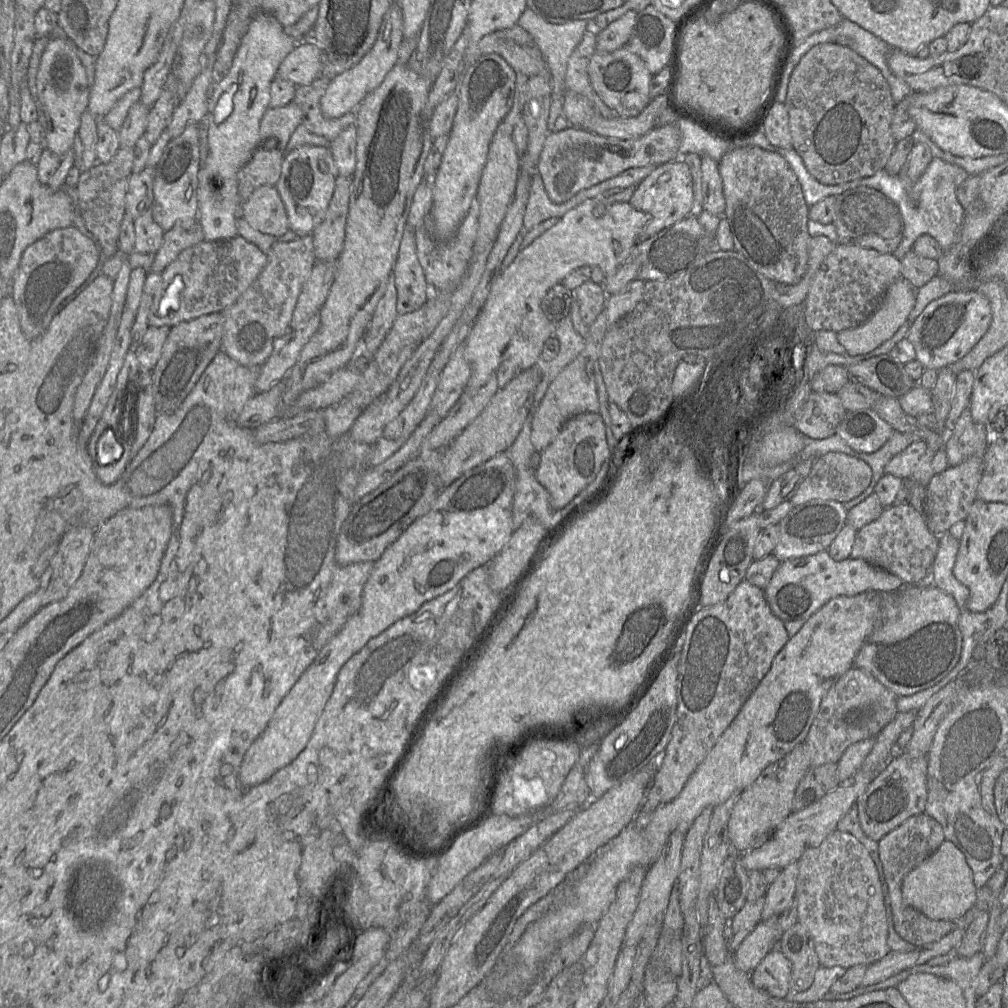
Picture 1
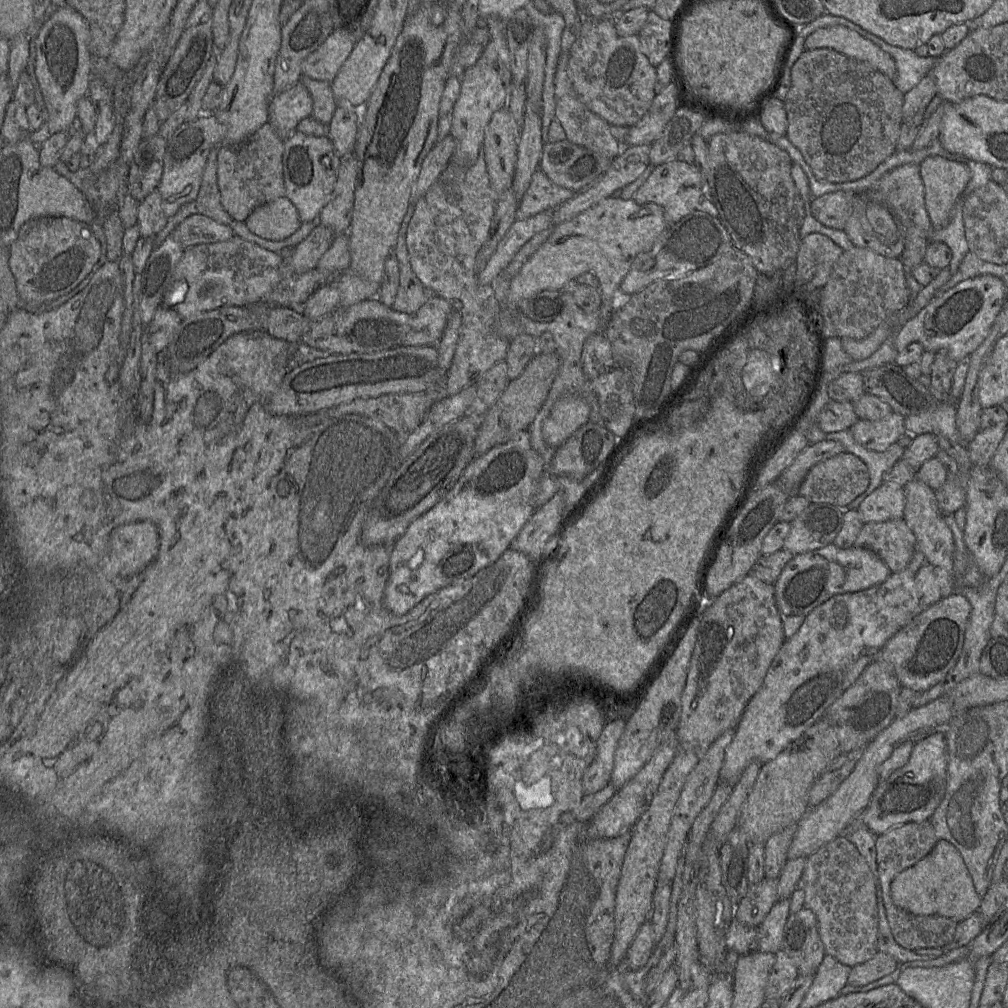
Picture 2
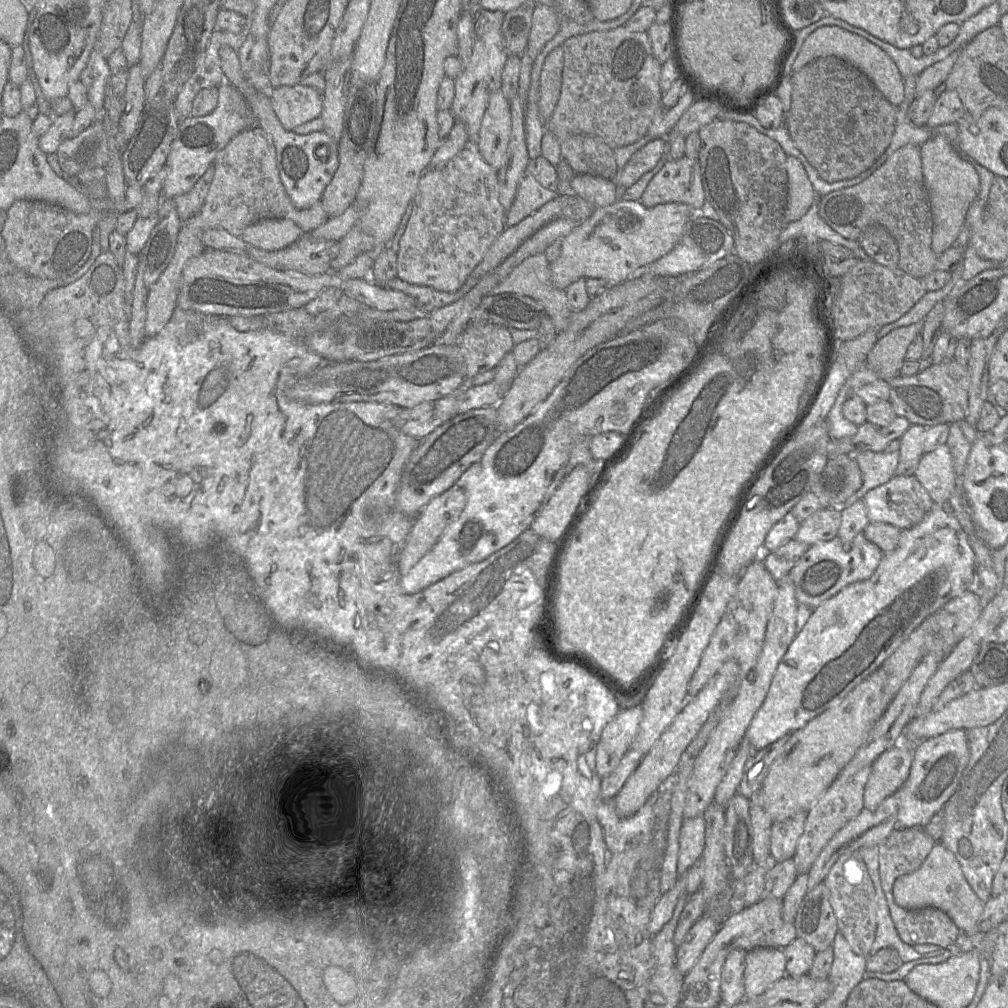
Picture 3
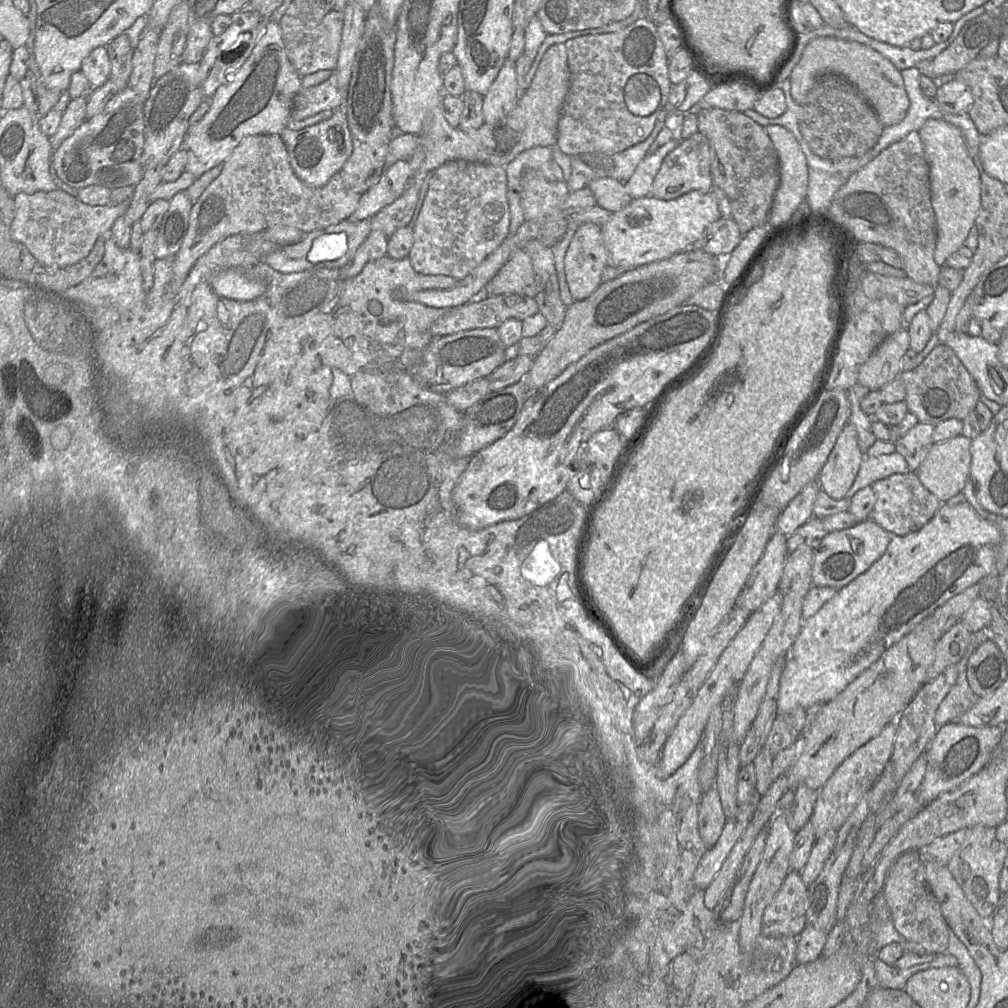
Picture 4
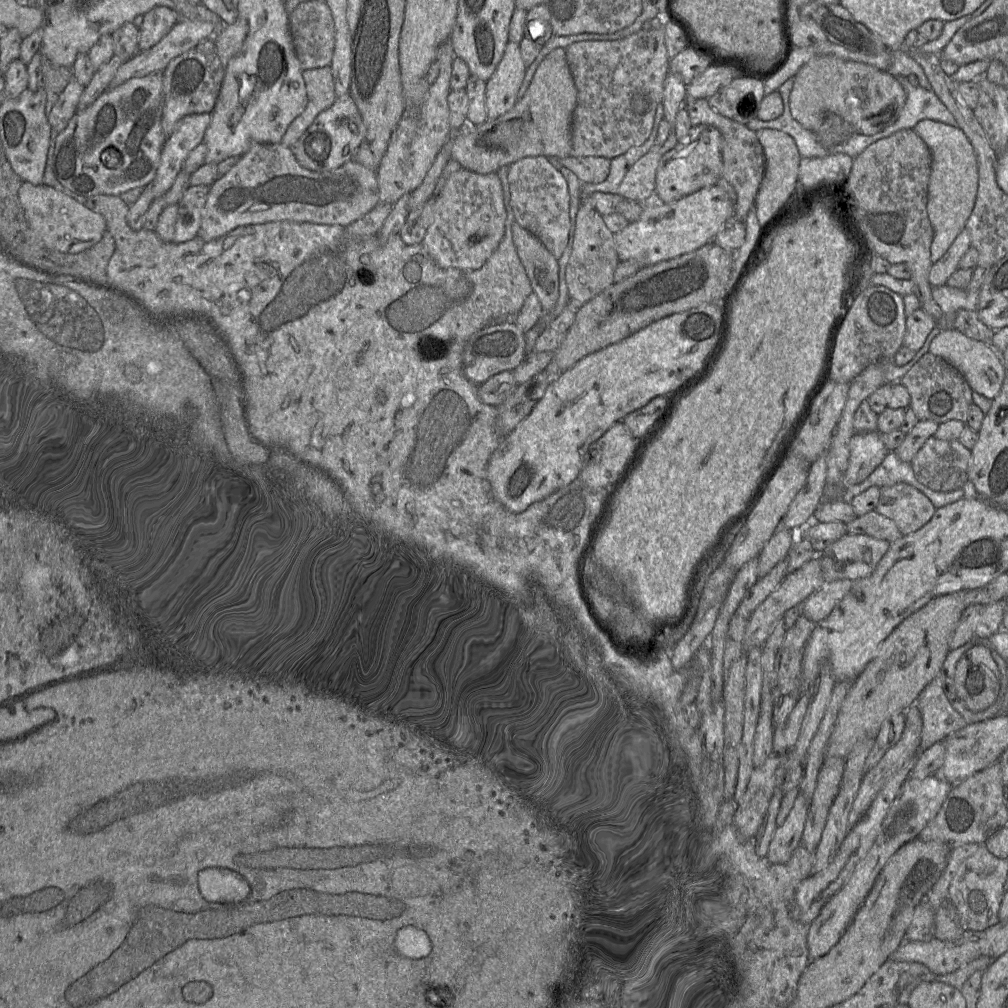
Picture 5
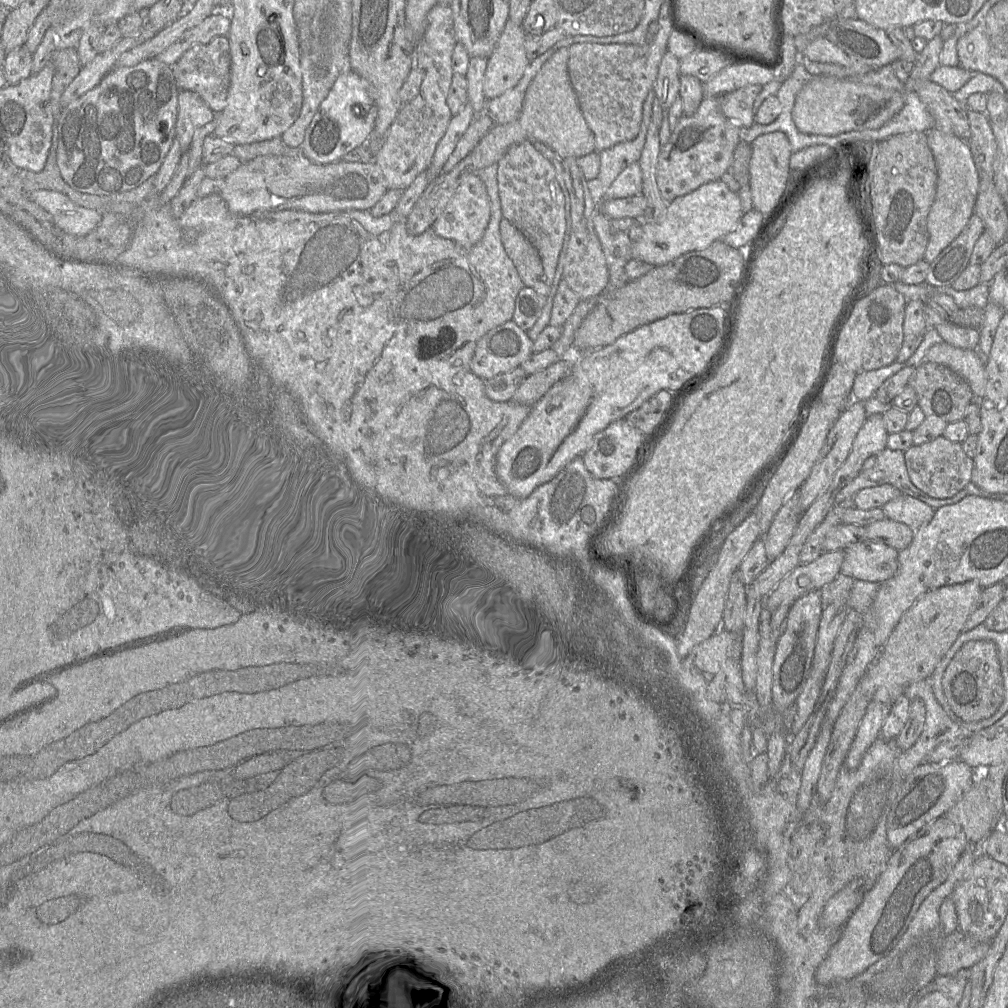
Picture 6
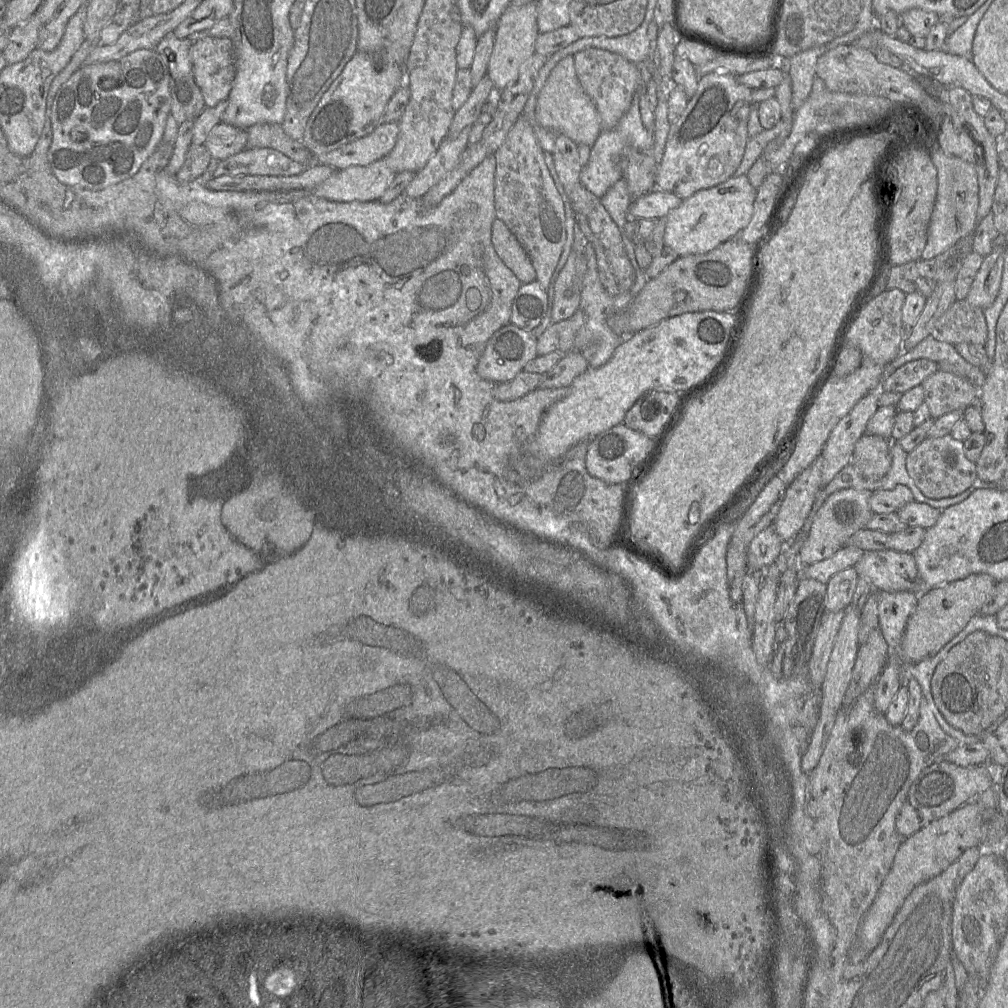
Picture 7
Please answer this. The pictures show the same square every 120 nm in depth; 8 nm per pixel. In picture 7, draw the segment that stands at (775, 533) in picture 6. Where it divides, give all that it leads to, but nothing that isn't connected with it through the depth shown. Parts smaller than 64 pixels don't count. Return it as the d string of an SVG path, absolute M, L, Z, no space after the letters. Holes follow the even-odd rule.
M821 454L787 486L781 507L773 526L781 540L787 544L802 529L815 496L821 489Z

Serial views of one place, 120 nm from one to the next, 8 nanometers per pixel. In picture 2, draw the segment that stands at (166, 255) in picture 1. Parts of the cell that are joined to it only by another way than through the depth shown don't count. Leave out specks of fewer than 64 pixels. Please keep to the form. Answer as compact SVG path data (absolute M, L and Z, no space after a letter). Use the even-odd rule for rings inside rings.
M196 214L180 222L169 235L186 249L199 244L227 241L234 233L227 225Z

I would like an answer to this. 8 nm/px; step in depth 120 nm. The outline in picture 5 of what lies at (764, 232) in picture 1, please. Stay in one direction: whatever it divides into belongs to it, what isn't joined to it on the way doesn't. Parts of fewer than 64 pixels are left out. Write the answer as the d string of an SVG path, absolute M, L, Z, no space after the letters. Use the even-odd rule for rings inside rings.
M700 98L693 103L684 102L692 126L701 124L711 125L717 128L722 135L722 172L721 177L727 180L736 192L734 215L741 221L745 221L750 208L754 205L756 195L762 182L765 171L765 155L757 138L756 132L746 125L735 122L714 111L707 99Z

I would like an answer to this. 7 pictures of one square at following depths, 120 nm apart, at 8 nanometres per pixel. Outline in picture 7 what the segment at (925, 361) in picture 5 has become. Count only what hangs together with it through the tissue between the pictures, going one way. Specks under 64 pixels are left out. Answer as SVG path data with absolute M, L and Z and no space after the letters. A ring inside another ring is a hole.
M940 369L925 378L921 386L933 419L954 410L965 410L980 392L967 378Z

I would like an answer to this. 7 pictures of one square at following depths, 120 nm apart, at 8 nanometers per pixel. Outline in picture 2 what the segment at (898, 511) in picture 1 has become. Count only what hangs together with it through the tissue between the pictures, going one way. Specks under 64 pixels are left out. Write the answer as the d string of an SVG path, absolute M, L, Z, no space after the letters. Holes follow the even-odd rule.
M904 518L864 523L854 546L872 550L892 573L903 570L915 550L916 538Z

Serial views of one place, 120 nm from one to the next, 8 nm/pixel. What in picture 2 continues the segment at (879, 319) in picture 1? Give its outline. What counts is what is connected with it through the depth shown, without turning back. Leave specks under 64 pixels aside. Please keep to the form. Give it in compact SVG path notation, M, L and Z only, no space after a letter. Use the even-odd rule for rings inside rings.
M888 317L869 336L856 340L850 337L841 338L843 350L854 361L863 360L871 356L892 335L894 318Z

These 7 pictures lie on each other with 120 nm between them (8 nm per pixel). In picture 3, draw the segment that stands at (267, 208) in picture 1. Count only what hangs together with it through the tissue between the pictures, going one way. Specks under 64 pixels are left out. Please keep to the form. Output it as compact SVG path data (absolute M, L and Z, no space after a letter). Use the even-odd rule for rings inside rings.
M262 219L247 226L240 238L259 249L277 251L289 247L302 236L289 219Z

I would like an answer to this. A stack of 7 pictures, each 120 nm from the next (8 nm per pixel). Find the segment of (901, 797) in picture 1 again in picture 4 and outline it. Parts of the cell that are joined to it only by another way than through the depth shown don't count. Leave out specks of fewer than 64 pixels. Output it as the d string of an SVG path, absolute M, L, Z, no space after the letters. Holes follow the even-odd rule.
M951 722L939 727L923 755L927 766L916 797L927 805L941 794L950 791L977 774L989 761L992 752L1001 741L1003 726L967 726Z

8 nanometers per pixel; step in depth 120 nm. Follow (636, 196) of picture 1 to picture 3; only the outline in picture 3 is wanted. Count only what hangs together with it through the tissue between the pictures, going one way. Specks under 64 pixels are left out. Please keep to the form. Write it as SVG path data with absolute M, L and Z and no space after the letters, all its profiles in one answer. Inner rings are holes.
M686 156L667 161L650 180L639 201L645 207L683 203L699 211L705 202L699 161Z

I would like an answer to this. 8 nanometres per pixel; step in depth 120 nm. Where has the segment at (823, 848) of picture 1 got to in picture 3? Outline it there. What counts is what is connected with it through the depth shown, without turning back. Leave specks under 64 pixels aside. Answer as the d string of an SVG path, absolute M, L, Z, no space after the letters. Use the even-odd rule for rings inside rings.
M858 851L837 858L824 879L829 890L838 931L854 953L868 957L877 929L877 903L873 882Z

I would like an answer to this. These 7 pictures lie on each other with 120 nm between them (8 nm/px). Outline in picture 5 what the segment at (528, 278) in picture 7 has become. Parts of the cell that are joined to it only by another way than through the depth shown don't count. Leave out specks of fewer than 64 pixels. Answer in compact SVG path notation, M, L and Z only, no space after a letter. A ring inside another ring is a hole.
M516 222L512 224L512 238L543 314L550 312L559 298L558 260L537 237Z

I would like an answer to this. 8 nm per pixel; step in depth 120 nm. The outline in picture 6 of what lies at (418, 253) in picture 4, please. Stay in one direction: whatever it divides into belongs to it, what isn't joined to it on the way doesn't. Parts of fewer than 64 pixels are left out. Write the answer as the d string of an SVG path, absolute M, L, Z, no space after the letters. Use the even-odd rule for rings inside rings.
M477 172L466 174L457 187L453 197L431 229L440 237L455 242L462 248L469 249L482 238L490 219L490 202L486 187Z

